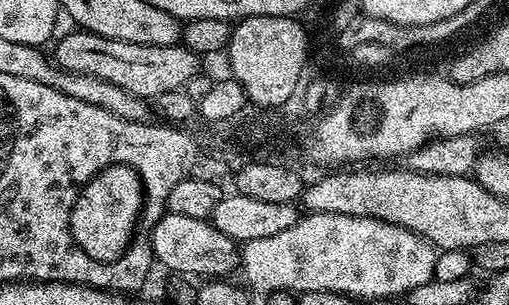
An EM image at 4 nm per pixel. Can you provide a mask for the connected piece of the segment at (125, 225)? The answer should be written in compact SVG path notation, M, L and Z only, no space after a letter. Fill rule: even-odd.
M113 164L81 188L69 230L74 242L95 261L111 262L125 253L144 207L144 188L133 168Z

